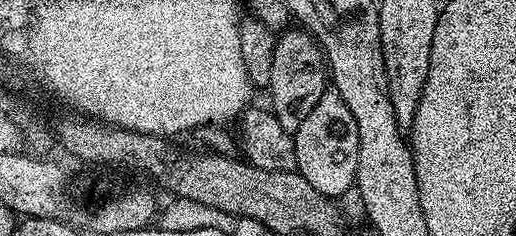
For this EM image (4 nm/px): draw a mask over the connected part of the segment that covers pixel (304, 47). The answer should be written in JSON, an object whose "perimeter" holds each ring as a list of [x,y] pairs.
{"perimeter":[[[291,27],[278,34],[273,51],[273,79],[269,86],[271,103],[269,109],[274,113],[283,131],[294,134],[301,126],[309,111],[317,104],[324,91],[329,88],[328,64],[324,53],[311,33],[299,27]]]}

